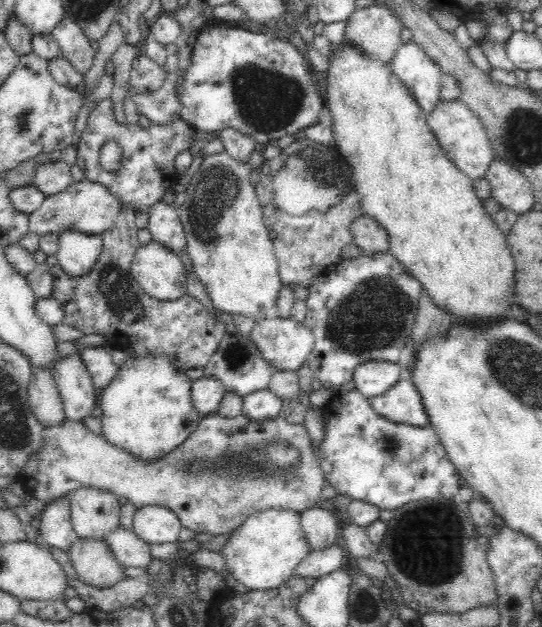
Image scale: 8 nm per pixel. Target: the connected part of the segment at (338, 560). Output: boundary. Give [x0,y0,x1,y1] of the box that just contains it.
[293,543,349,579]

